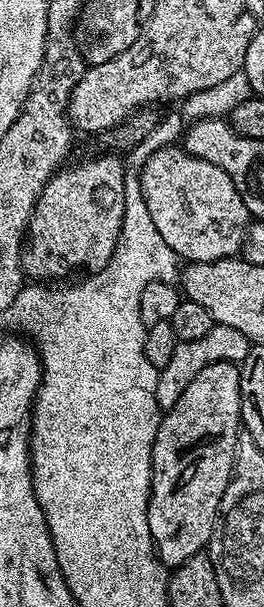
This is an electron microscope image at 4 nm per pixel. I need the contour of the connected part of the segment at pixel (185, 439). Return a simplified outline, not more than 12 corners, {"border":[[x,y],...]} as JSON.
{"border":[[205,365],[162,412],[149,533],[164,568],[210,544],[235,474],[241,377]]}

